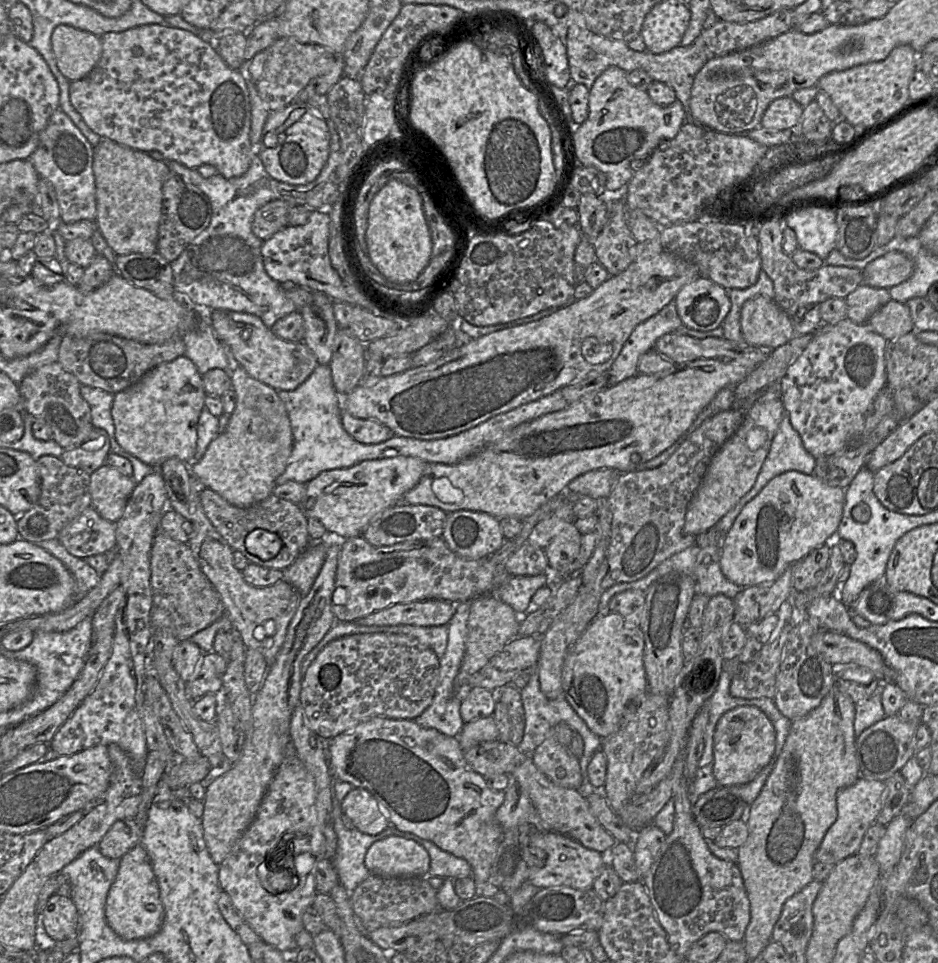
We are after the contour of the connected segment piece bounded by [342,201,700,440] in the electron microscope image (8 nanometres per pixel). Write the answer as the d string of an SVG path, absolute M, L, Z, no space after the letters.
M625 201L625 213L624 213L624 220L628 226L628 228L630 229L635 241L636 241L636 244L635 244L635 258L634 260L632 261L632 263L627 267L627 269L625 269L623 272L621 272L620 274L618 275L615 275L615 276L610 276L608 279L606 279L602 284L600 284L596 289L594 289L592 291L592 293L584 298L584 299L580 299L580 300L575 300L575 301L572 301L572 302L569 302L567 305L559 308L557 311L553 312L551 315L549 316L546 316L546 317L543 317L539 320L536 320L536 321L533 321L533 322L530 322L530 323L527 323L527 324L523 324L523 325L520 325L520 326L515 326L515 327L512 327L512 328L508 328L508 329L504 329L504 330L500 330L500 331L496 331L496 332L493 332L493 333L490 333L488 335L485 335L485 336L482 336L480 338L477 338L477 339L473 339L473 340L470 340L468 343L460 346L460 347L456 347L452 350L450 350L449 352L445 352L444 355L442 357L440 357L439 359L437 359L436 361L434 362L431 362L427 365L424 365L424 366L420 366L420 367L415 367L415 368L410 368L404 372L401 372L401 373L397 373L397 374L393 374L393 375L390 375L390 376L386 376L386 377L383 377L383 376L380 376L378 378L377 381L375 381L371 386L365 386L365 385L361 385L359 384L358 386L356 386L350 393L348 393L347 395L343 396L342 397L342 410L346 410L350 415L352 415L353 417L355 418L358 418L358 419L372 419L372 420L376 420L378 422L380 422L381 424L387 426L388 428L390 428L394 435L396 436L403 436L403 437L410 437L410 438L416 438L416 439L421 439L421 440L434 440L434 439L439 439L439 438L446 438L446 437L449 437L449 436L452 436L452 435L456 435L456 434L459 434L463 431L466 431L470 428L473 428L479 424L481 424L482 422L485 422L486 420L496 416L496 415L499 415L499 414L502 414L502 413L505 413L505 412L508 412L510 410L513 410L519 406L522 406L524 404L527 404L529 402L533 402L533 401L536 401L544 396L547 396L557 390L560 390L574 382L577 382L577 381L580 381L584 378L586 378L589 374L596 374L596 373L607 373L609 371L609 369L611 368L612 364L614 363L615 359L617 358L617 356L619 355L624 343L626 342L626 340L629 338L630 334L632 333L632 331L634 330L634 328L640 324L641 322L644 322L645 320L649 319L650 317L654 316L655 314L657 314L664 306L666 306L669 302L671 302L675 296L677 295L678 291L684 286L686 285L687 283L693 281L694 279L698 278L700 276L700 272L698 270L698 268L690 263L690 262L687 262L685 260L683 260L682 258L680 257L677 257L669 252L667 252L662 244L661 244L661 237L660 237L660 227L653 221L651 220L649 217L647 217L642 211L640 211L639 209L631 209L629 208L627 205L626 205L626 201Z

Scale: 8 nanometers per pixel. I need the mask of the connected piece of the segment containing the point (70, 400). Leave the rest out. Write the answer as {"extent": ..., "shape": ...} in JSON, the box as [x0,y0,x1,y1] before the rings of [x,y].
{"extent":[18,361,94,450],"shape":[[[58,361],[31,371],[22,379],[18,387],[21,395],[20,408],[35,418],[45,420],[52,430],[52,440],[64,450],[78,448],[88,440],[94,428],[90,407],[81,396],[81,384],[78,379],[64,370]]]}

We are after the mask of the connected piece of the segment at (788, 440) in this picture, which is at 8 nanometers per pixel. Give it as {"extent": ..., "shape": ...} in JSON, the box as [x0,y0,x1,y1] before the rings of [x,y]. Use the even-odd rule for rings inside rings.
{"extent":[715,413,816,540],"shape":[[[786,413],[773,437],[768,455],[761,467],[753,487],[737,502],[737,504],[715,525],[721,534],[722,540],[732,527],[735,519],[744,506],[750,502],[766,485],[776,476],[787,471],[798,471],[808,475],[814,475],[816,459],[805,449],[799,433],[792,427],[789,415]]]}

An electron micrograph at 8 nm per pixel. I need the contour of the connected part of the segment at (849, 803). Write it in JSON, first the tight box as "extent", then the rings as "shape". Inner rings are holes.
{"extent":[814,777,884,864],"shape":[[[860,777],[858,781],[840,790],[837,794],[837,819],[827,830],[814,859],[815,862],[837,864],[858,853],[866,831],[873,825],[884,804],[884,781],[869,780]]]}

